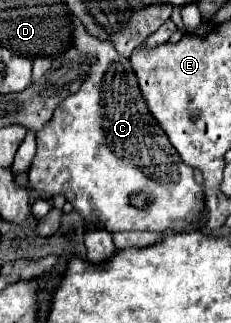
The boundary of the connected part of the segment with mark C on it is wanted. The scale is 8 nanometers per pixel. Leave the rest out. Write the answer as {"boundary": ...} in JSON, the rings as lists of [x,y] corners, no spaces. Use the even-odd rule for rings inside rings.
{"boundary":[[[73,18],[73,44],[81,54],[91,58],[91,70],[83,86],[67,96],[55,110],[51,122],[37,132],[37,152],[29,170],[31,188],[45,198],[65,194],[79,210],[83,222],[99,224],[113,234],[131,230],[199,230],[201,224],[207,222],[207,206],[203,204],[205,190],[195,182],[193,168],[183,164],[177,150],[147,110],[129,60],[117,54],[113,42],[91,36],[77,18]]]}

